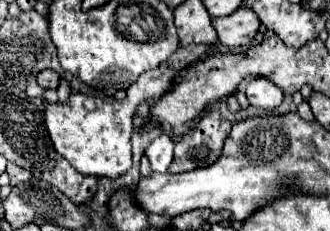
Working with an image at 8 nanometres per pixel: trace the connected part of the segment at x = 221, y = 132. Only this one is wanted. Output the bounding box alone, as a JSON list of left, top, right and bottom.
[170,111,232,173]

